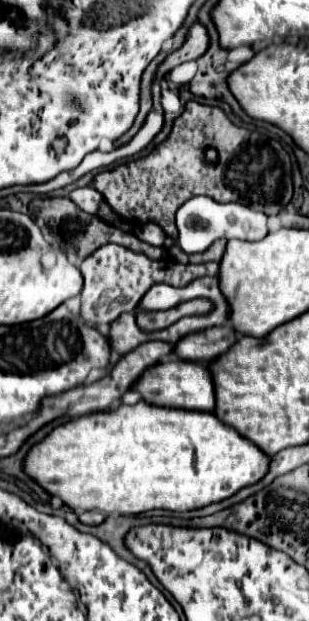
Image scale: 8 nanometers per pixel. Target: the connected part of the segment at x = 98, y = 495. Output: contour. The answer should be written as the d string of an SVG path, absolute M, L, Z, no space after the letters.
M138 402L134 406L126 406L122 404L118 410L112 412L96 412L96 414L88 414L82 418L74 418L68 424L62 424L58 428L54 428L40 444L36 444L24 462L24 470L28 476L32 476L42 488L46 488L52 496L60 496L64 500L64 504L68 504L74 510L100 510L100 512L120 512L120 514L142 514L146 510L170 510L170 512L190 512L190 510L198 510L204 508L208 504L226 500L230 496L234 496L238 490L252 486L256 482L260 482L270 468L270 456L266 456L254 442L250 442L248 438L244 438L240 432L236 432L236 428L224 424L222 420L218 420L214 414L210 412L198 412L198 410L180 410L180 408L164 408L164 406L154 406L148 402Z

